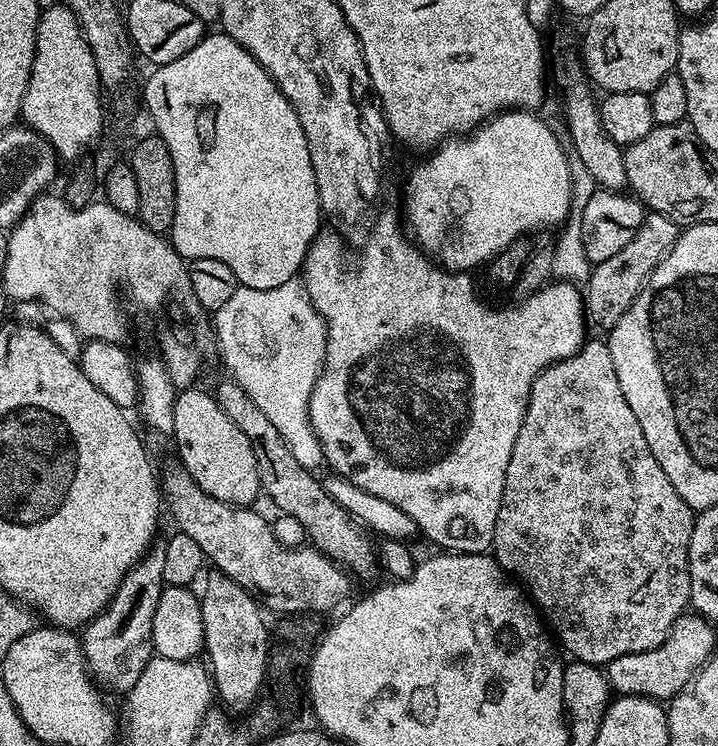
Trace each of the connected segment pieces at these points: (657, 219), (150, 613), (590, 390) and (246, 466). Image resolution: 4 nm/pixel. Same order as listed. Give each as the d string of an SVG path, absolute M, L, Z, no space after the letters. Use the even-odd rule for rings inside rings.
M649 211L645 215L642 226L638 226L638 234L618 250L606 262L595 265L588 276L588 285L583 285L582 295L584 298L584 311L587 319L592 320L603 330L612 329L630 310L630 306L636 301L636 295L645 288L648 275L658 266L658 262L667 256L668 251L674 246L674 242L680 237L682 228L670 218L662 214Z
M153 543L126 574L112 601L94 619L89 620L83 629L84 661L88 663L93 681L101 689L113 688L116 692L127 694L154 657L154 610L158 608L158 598L166 586L163 580L165 553L163 543Z
M589 339L570 358L560 360L537 374L528 395L522 430L518 430L518 438L514 438L514 450L510 450L510 466L506 466L506 482L502 486L502 502L494 522L491 551L501 568L526 589L533 605L554 633L559 647L565 653L568 651L573 661L606 666L614 658L622 658L622 654L654 650L666 642L674 622L679 616L685 615L692 598L690 534L694 530L695 521L693 508L680 497L678 490L674 490L670 478L666 478L666 470L658 466L658 458L654 458L646 442L646 434L642 434L642 426L638 426L638 418L634 418L634 410L630 410L630 402L626 402L626 394L622 394L622 386L618 386L614 358L610 358L610 350L603 339Z
M189 386L177 391L173 402L173 430L176 438L176 452L179 463L214 498L224 504L241 506L255 505L256 496L261 495L258 478L258 462L254 458L254 446L230 418L218 406L211 391L203 392L197 386Z

